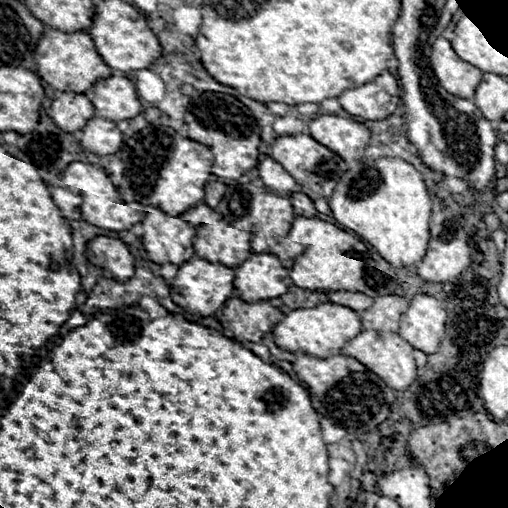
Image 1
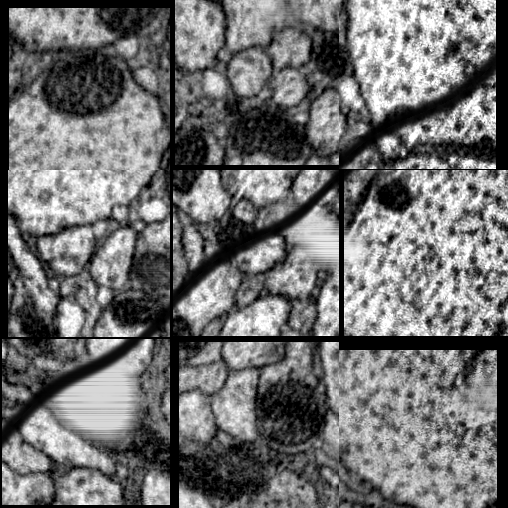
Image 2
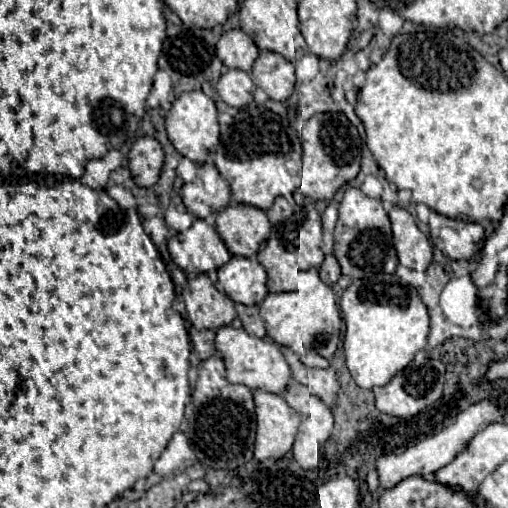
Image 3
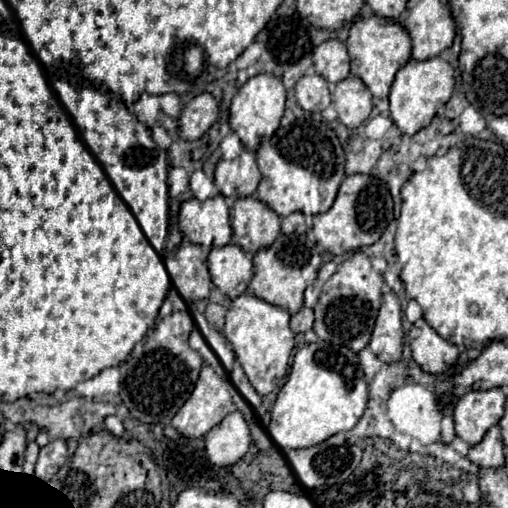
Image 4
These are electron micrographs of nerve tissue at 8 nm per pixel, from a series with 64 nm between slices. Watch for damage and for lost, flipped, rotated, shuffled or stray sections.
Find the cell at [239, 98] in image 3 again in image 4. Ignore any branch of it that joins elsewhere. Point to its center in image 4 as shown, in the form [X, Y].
[312, 93]

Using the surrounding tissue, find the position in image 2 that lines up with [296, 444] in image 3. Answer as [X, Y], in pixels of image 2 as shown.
[214, 427]

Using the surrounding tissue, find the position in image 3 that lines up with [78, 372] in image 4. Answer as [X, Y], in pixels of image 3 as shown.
[148, 457]

